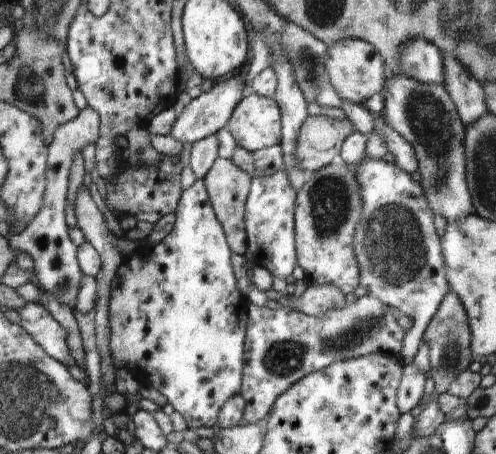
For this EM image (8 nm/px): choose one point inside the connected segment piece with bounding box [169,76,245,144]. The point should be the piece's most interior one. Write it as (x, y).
(203, 116)

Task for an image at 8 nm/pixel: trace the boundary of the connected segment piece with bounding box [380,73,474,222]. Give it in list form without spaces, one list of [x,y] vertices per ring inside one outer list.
[[[399,73],[386,78],[382,94],[385,108],[380,114],[386,124],[401,134],[415,151],[417,171],[422,177],[420,184],[433,214],[440,214],[447,222],[460,222],[474,213],[466,182],[465,124],[443,85],[424,84]]]

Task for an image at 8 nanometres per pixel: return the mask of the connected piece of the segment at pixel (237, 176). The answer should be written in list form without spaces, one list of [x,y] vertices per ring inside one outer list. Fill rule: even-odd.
[[[216,157],[212,168],[208,170],[203,179],[206,192],[208,192],[208,198],[210,198],[210,204],[212,204],[212,210],[214,210],[216,220],[220,222],[220,226],[224,230],[226,242],[228,242],[230,250],[234,254],[244,255],[249,247],[245,229],[245,202],[253,178],[249,173],[240,170],[230,159]]]

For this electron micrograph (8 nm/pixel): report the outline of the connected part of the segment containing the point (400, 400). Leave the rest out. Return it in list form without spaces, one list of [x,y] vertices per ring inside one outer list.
[[[416,364],[403,365],[401,381],[396,394],[396,406],[401,413],[409,412],[419,405],[424,396],[427,374],[420,372]]]

